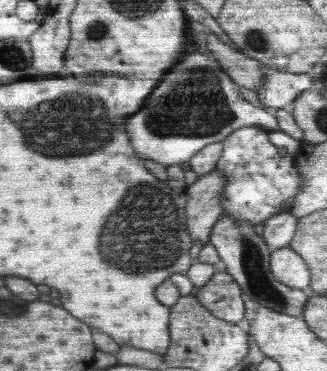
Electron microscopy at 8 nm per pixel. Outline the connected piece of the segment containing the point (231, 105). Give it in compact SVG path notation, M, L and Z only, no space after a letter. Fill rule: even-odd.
M196 22L187 23L186 47L181 60L172 64L158 81L139 112L125 119L126 134L143 162L149 159L164 164L166 168L181 164L207 144L222 142L241 127L258 126L264 130L280 130L272 111L255 107L243 99L237 84L209 50L201 31L211 32Z

